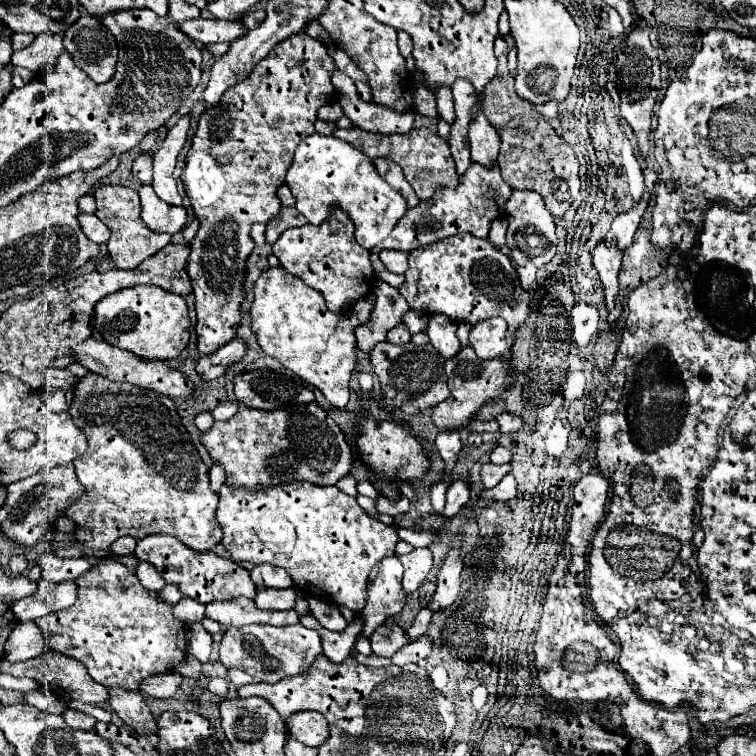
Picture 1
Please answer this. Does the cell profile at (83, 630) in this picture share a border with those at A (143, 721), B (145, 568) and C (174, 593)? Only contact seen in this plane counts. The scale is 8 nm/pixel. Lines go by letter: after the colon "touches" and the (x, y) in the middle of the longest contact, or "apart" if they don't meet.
A: touches (123, 687)
B: touches (141, 583)
C: touches (163, 599)

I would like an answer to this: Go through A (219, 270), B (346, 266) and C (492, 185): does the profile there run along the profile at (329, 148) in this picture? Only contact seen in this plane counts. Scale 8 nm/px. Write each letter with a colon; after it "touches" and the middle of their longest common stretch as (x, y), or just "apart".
A: touches (293, 156)
B: touches (351, 220)
C: touches (391, 230)

